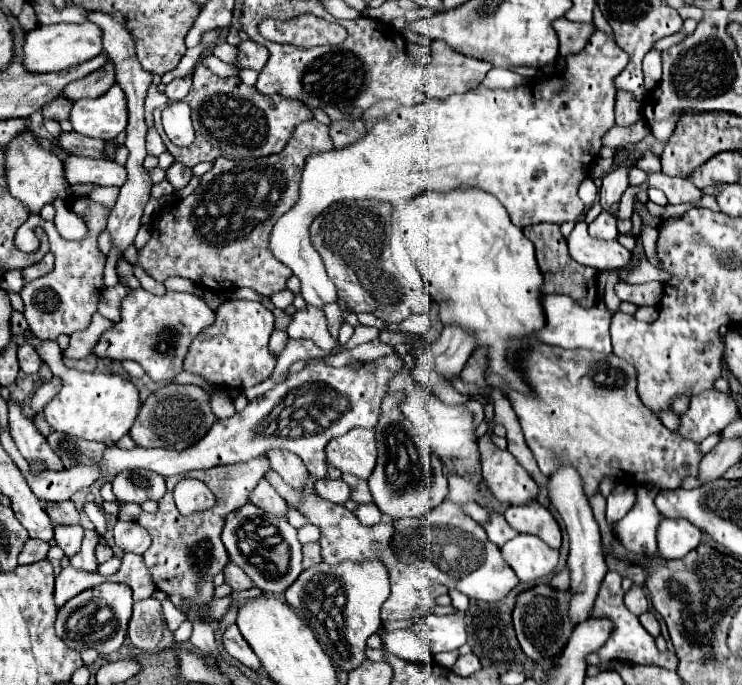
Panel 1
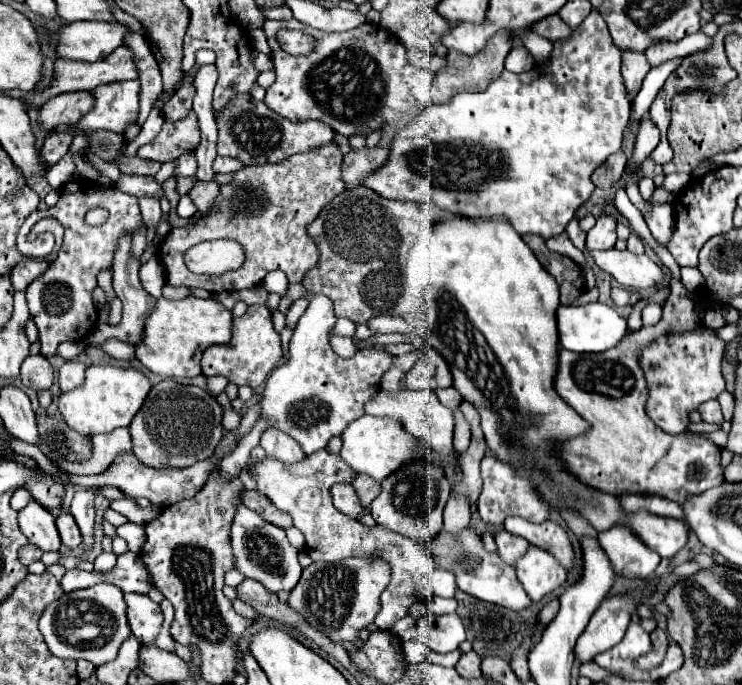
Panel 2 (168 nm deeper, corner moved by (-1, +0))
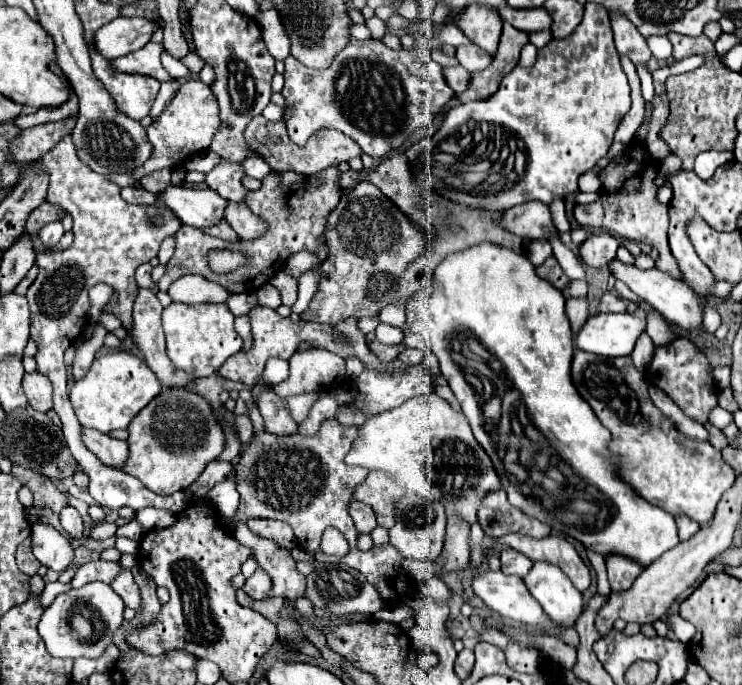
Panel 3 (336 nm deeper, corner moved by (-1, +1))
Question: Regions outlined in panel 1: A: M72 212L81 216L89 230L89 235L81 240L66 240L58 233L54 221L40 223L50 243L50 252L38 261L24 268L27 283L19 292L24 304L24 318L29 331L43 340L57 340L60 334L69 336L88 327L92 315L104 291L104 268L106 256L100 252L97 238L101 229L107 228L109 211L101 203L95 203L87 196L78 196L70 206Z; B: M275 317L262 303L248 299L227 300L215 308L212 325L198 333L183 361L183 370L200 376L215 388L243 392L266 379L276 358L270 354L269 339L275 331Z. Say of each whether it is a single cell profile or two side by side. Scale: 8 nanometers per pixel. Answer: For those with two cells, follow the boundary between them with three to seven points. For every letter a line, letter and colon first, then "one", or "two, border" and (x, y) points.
A: two, border (50, 252), (54, 256), (54, 266), (51, 271), (27, 282)
B: one

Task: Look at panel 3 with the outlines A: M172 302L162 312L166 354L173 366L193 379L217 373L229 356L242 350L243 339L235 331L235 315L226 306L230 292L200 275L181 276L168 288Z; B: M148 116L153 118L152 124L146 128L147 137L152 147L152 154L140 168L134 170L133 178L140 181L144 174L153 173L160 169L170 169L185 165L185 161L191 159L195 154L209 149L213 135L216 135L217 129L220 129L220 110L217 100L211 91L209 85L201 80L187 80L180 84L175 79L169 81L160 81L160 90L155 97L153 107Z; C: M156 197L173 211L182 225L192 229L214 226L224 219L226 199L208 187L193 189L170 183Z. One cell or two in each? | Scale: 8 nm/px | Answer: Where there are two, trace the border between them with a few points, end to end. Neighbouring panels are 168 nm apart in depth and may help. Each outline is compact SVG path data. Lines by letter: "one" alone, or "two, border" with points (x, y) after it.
A: two, border (172, 302), (198, 303), (224, 303)
B: two, border (180, 84), (159, 115), (153, 119)
C: one

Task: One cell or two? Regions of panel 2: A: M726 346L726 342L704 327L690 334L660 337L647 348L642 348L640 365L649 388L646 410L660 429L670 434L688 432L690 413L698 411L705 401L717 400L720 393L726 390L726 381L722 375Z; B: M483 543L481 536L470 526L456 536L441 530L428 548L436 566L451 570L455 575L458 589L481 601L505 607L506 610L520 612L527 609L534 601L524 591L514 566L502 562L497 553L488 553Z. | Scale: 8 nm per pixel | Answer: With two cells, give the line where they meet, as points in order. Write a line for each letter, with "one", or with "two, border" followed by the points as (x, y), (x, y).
A: one
B: one

